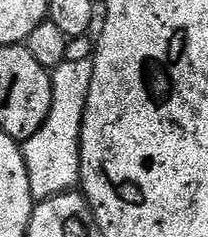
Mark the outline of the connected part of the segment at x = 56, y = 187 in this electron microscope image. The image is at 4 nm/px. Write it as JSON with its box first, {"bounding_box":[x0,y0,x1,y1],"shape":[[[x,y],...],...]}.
{"bounding_box":[23,59,93,202],"shape":[[[92,59],[83,62],[64,60],[58,68],[52,69],[53,89],[51,110],[47,122],[23,142],[27,178],[31,182],[34,201],[40,202],[58,196],[60,192],[74,191],[81,182],[81,126],[87,104],[87,94],[93,73]]]}

